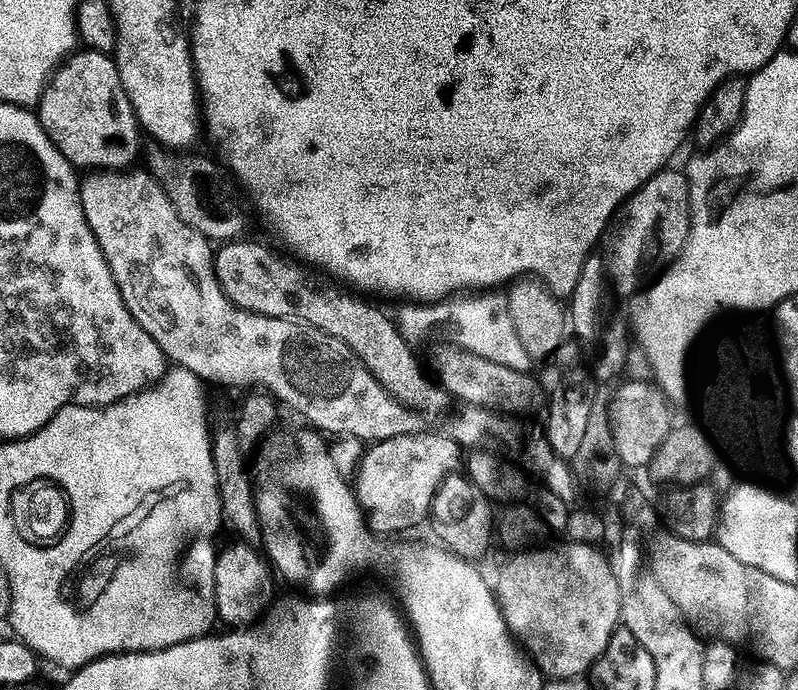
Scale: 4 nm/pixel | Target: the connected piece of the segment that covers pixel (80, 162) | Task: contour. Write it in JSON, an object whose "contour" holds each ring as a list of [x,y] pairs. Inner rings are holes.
{"contour":[[[91,48],[73,53],[45,85],[36,115],[42,130],[77,169],[124,170],[129,167],[127,164],[132,160],[132,152],[124,144],[132,144],[137,140],[140,127],[133,106],[124,92],[116,63],[107,53]]]}

